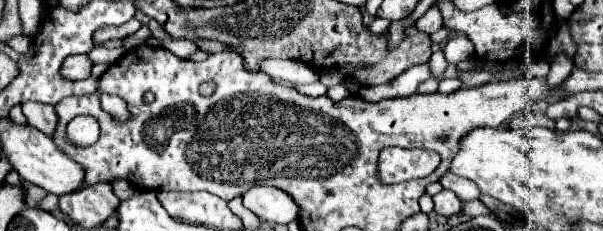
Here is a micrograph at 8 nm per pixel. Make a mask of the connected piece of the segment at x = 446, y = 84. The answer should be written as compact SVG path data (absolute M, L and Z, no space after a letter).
M442 79L439 82L438 92L442 94L450 94L460 88L467 88L467 86L459 79Z

